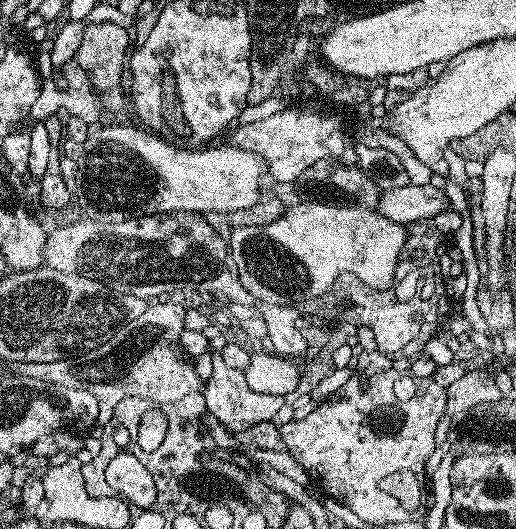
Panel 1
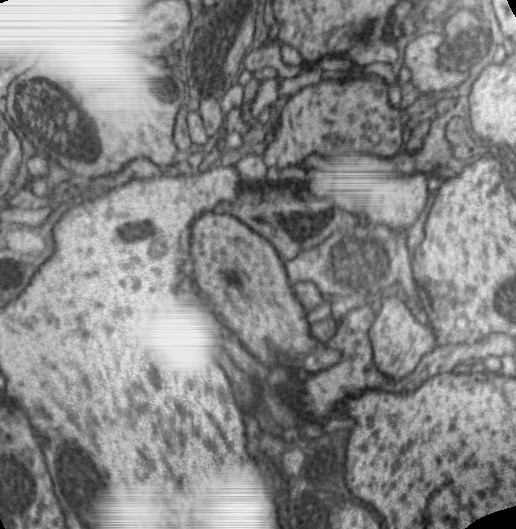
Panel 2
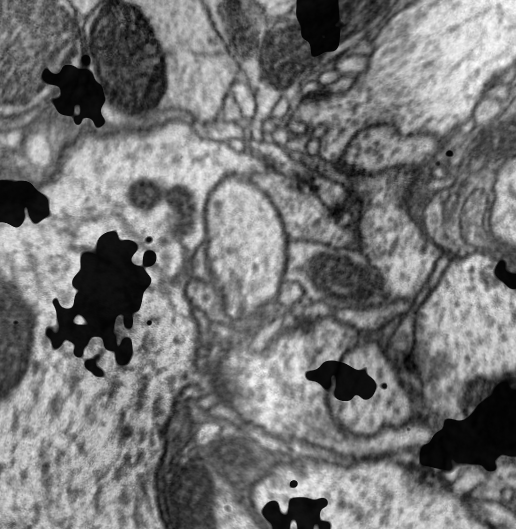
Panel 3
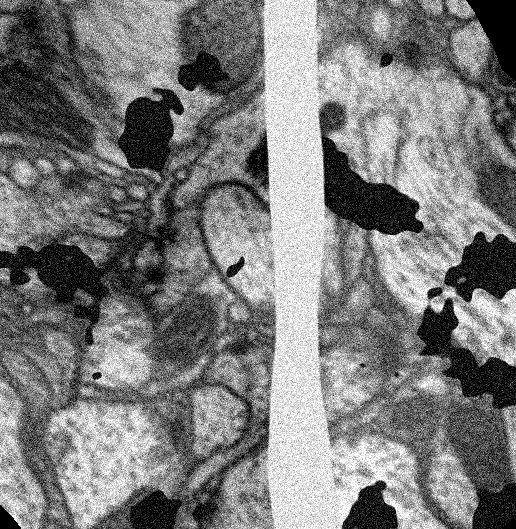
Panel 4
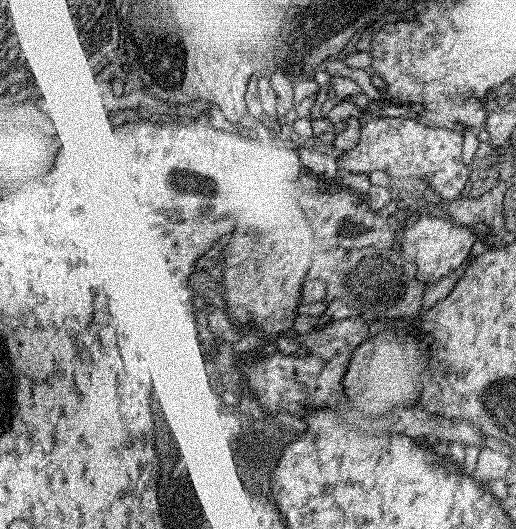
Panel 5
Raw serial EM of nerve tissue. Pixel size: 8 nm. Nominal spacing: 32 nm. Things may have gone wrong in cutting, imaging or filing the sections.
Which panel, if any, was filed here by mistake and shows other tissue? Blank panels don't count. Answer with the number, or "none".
1

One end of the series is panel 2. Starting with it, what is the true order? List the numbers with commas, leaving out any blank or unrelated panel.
2, 5, 4, 3

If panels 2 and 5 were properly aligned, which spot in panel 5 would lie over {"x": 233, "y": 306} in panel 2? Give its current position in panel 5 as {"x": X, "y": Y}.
{"x": 239, "y": 284}

